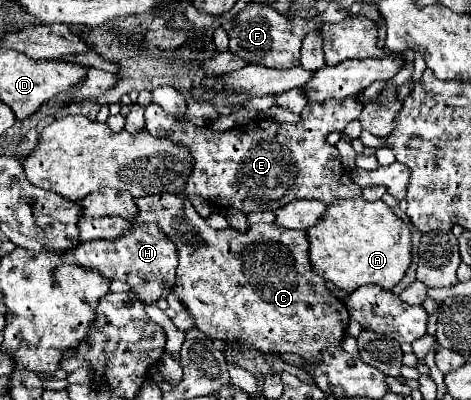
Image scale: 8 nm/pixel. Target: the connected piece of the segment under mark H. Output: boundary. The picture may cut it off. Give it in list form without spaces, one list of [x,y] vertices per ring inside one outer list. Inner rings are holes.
[[[134,224],[130,232],[124,232],[118,240],[92,240],[62,254],[62,262],[78,264],[100,272],[110,280],[126,282],[146,304],[154,304],[162,292],[174,288],[174,274],[178,266],[176,246],[154,224]]]

